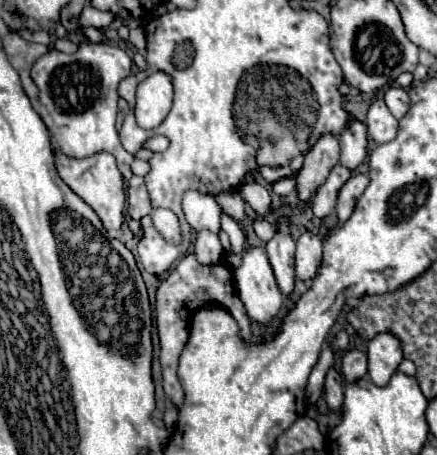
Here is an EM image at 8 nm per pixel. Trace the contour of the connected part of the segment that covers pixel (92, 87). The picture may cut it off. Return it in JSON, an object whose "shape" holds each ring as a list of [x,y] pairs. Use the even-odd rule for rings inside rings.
{"shape":[[[79,43],[75,53],[49,49],[31,69],[31,77],[39,89],[37,113],[53,135],[53,145],[69,157],[89,157],[99,151],[115,155],[119,171],[129,181],[133,177],[131,163],[135,155],[127,153],[115,129],[117,117],[117,85],[131,75],[131,57],[107,43]]]}

